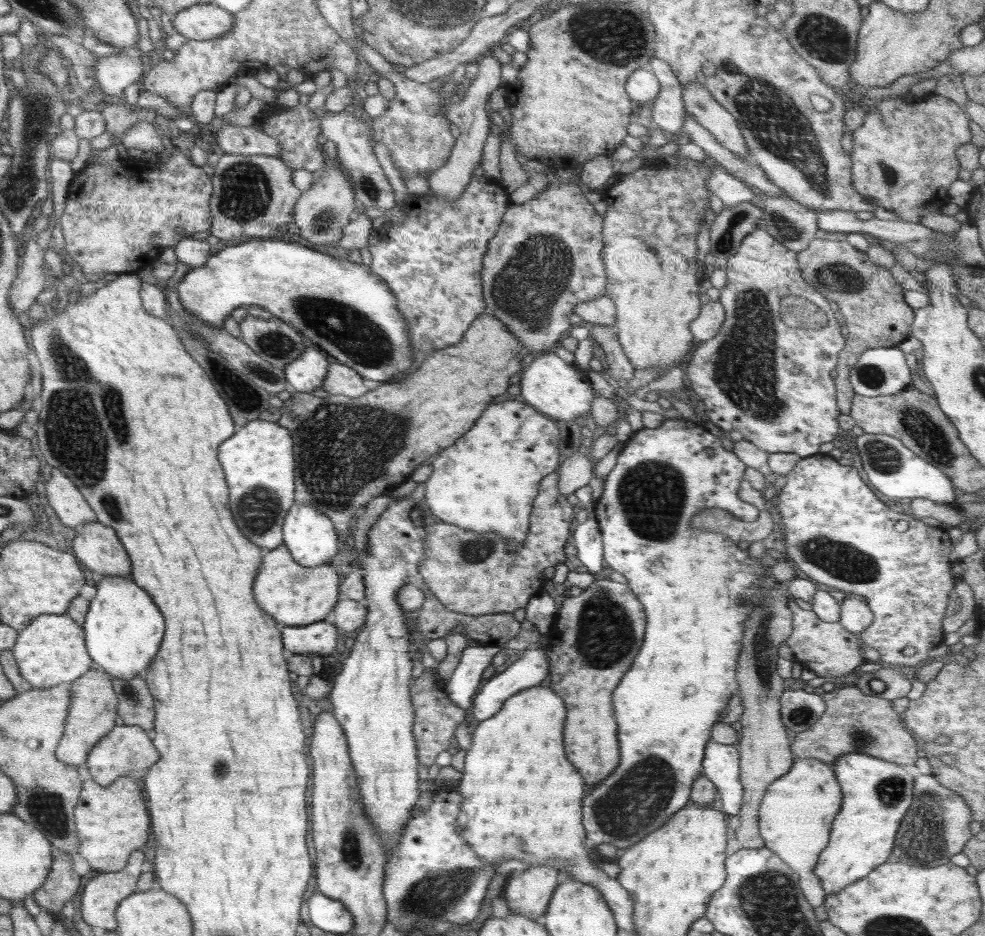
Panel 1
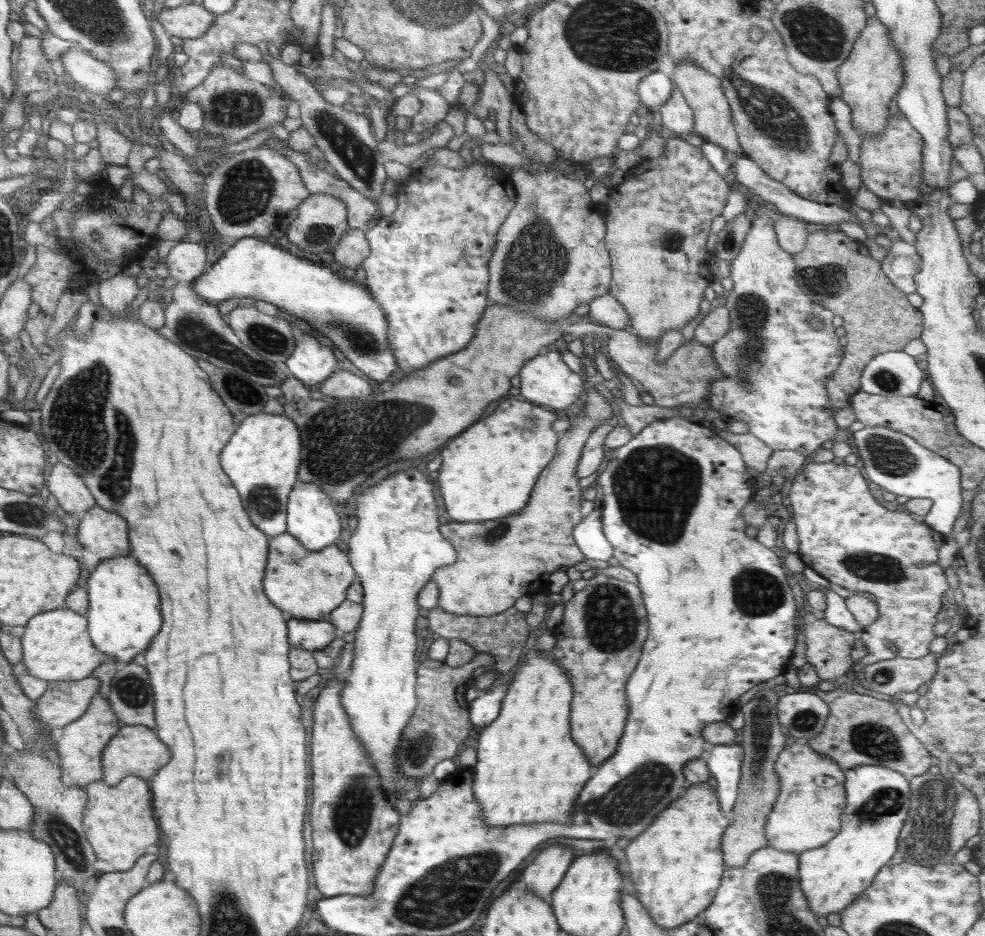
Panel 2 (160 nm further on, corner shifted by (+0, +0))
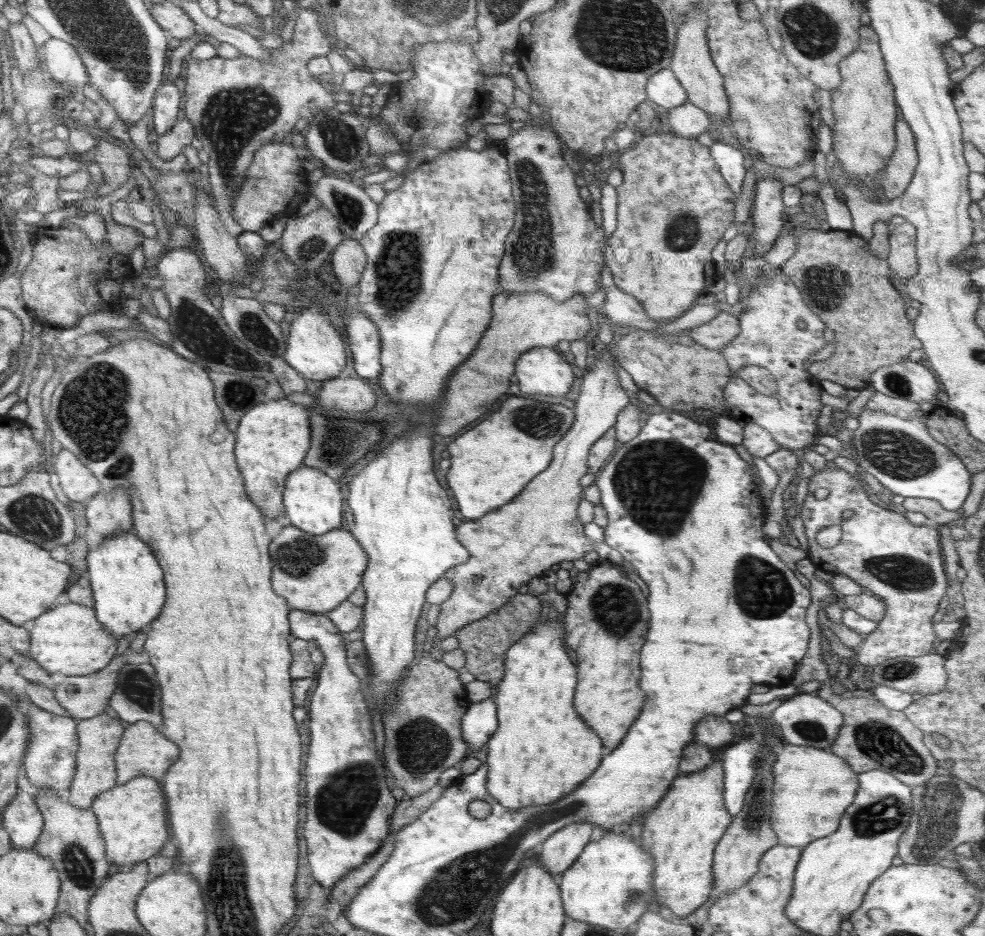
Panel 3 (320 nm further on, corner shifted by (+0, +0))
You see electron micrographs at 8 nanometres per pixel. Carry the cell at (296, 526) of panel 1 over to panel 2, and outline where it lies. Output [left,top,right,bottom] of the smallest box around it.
[286,483,342,552]

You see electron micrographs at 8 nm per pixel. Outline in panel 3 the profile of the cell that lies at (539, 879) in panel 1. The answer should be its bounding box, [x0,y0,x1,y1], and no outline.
[535,821,594,878]

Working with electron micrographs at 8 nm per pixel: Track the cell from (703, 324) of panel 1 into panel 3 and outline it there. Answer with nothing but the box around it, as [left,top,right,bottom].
[689,311,740,351]

